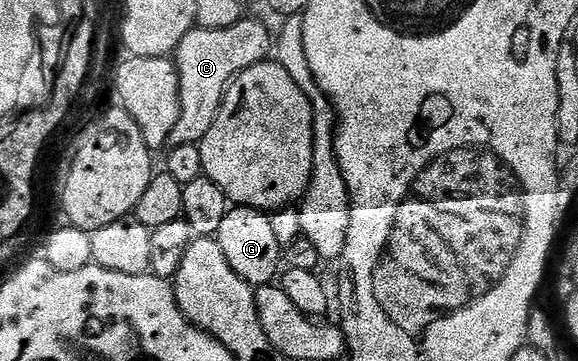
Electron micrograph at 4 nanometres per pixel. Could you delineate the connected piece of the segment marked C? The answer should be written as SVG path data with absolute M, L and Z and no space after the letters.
M251 16L241 18L238 24L230 24L230 28L201 30L194 28L178 44L174 52L174 61L178 80L180 81L180 111L178 124L174 124L174 132L170 132L168 146L182 144L198 144L210 132L210 124L218 116L220 106L224 102L224 93L228 85L241 70L265 61L274 46L274 38L260 22Z

